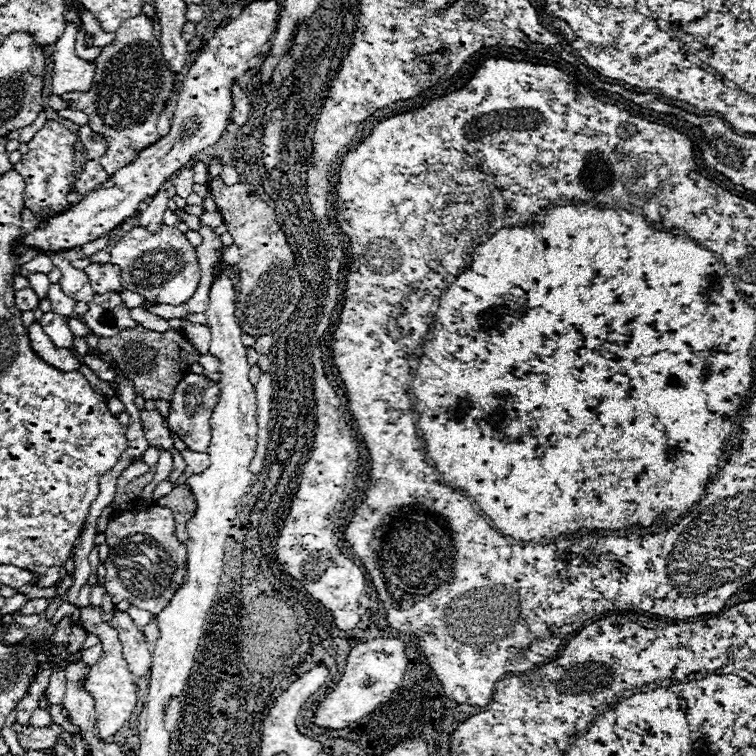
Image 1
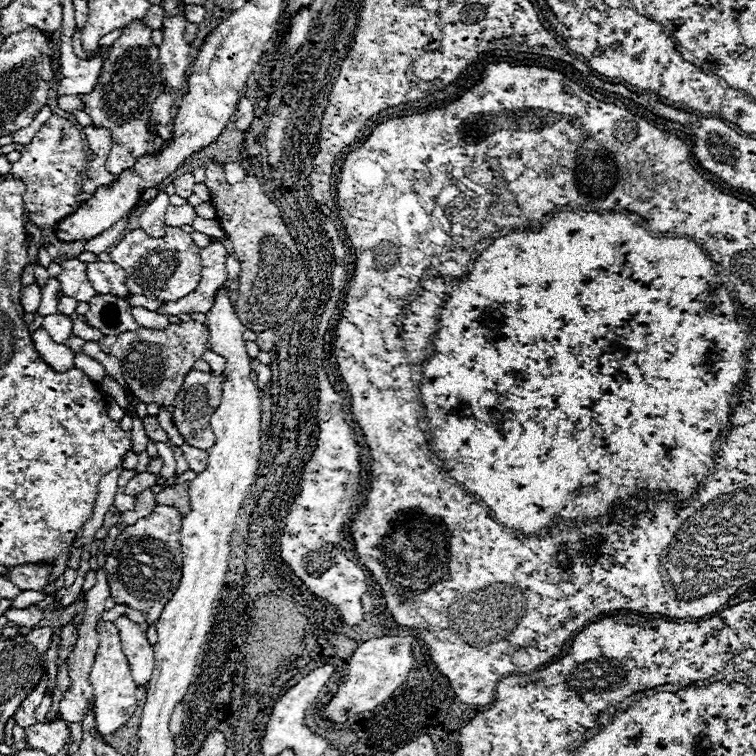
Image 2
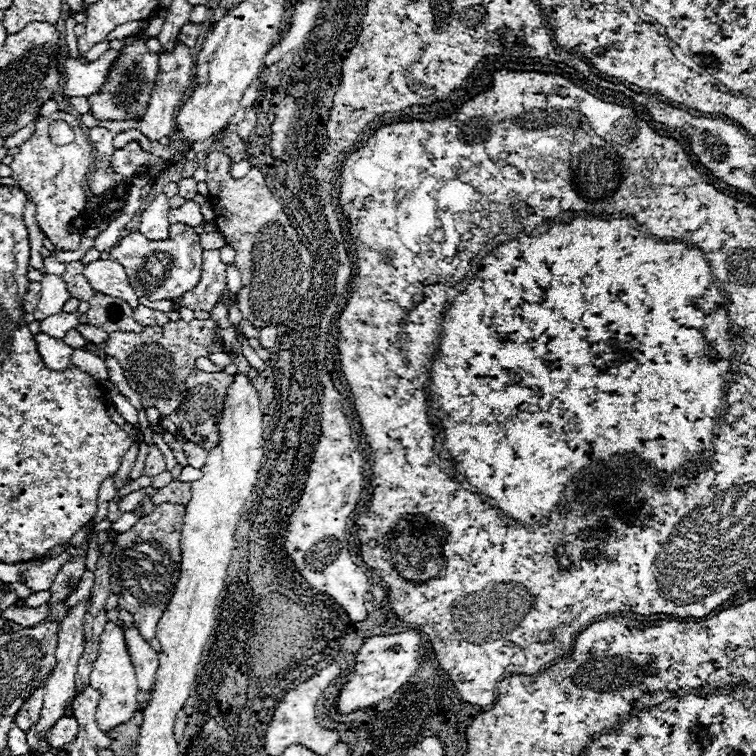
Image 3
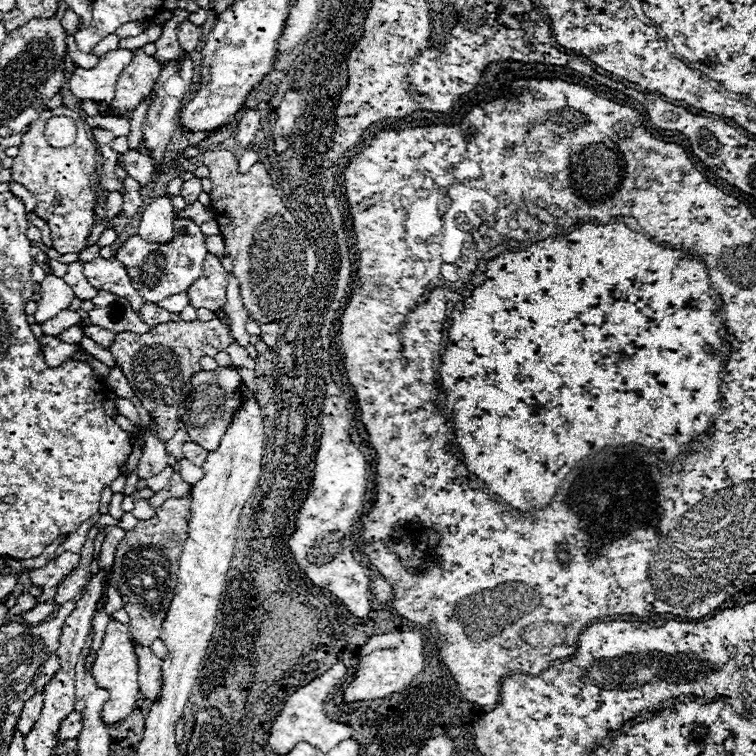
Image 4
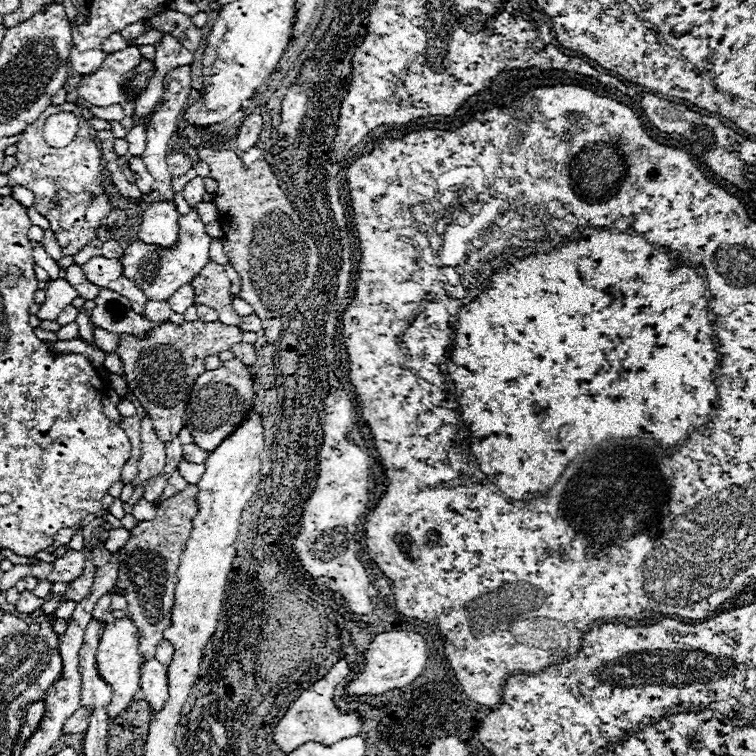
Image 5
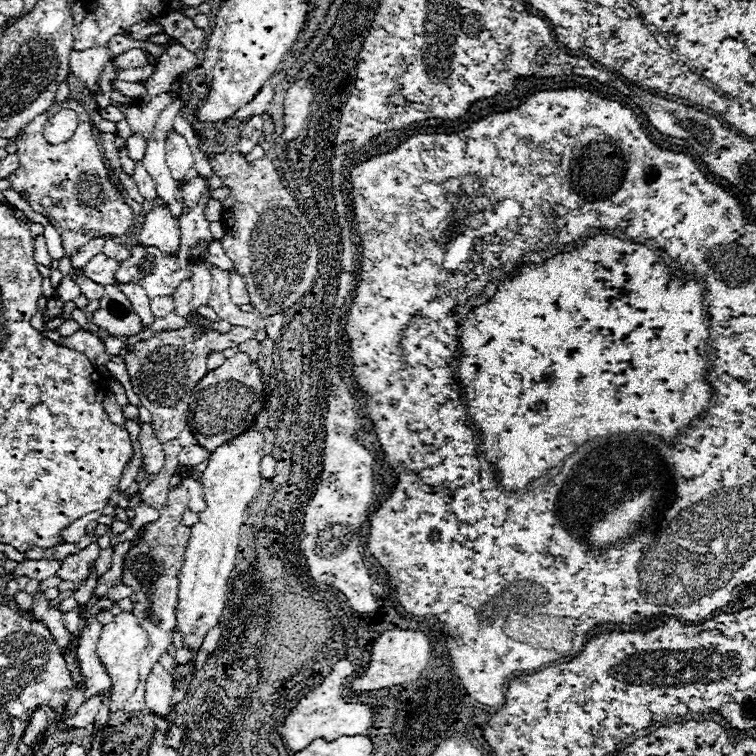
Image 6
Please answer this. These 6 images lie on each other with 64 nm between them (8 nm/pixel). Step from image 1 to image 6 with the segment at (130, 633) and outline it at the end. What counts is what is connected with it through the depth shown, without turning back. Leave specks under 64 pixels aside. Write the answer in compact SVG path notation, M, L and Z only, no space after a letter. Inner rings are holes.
M156 664L146 682L146 698L144 698L146 708L158 718L168 718L172 712L172 696L174 696L172 676L168 670Z

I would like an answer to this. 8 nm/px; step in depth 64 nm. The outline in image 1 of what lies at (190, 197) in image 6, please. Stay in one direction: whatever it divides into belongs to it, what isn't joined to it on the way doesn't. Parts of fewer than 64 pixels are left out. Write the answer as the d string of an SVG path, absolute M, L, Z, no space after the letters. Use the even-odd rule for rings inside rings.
M184 168L180 170L174 178L172 178L174 186L176 186L176 194L182 196L182 198L188 198L192 194L192 186L194 186L194 180L192 180L192 170Z

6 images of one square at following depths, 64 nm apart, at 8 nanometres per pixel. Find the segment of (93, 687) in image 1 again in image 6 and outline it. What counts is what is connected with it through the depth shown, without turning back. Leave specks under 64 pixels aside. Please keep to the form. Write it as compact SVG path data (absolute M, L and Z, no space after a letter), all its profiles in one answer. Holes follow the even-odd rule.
M122 612L122 614L114 616L114 620L110 624L102 626L100 640L98 640L98 656L100 656L102 664L106 666L106 672L110 674L112 686L114 686L114 692L110 694L110 702L108 702L110 712L122 710L126 700L134 694L134 690L138 686L138 664L140 664L142 648L146 648L146 644L148 644L148 634L138 624L138 620L132 612Z

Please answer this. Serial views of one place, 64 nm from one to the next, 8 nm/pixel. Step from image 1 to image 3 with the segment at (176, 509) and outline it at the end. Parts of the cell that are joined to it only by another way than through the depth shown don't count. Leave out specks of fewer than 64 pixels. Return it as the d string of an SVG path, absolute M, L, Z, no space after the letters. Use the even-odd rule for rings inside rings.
M172 480L168 486L160 488L160 490L152 496L152 502L154 502L154 504L162 504L162 502L188 504L188 500L190 500L190 484L180 482L180 480Z

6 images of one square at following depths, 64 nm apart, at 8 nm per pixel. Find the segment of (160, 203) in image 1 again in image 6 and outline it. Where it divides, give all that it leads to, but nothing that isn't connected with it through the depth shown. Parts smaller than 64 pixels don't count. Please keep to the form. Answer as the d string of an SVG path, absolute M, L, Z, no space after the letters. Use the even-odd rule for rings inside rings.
M156 206L146 214L144 226L138 234L142 246L156 246L164 256L176 256L180 248L178 220L172 218L166 206Z

